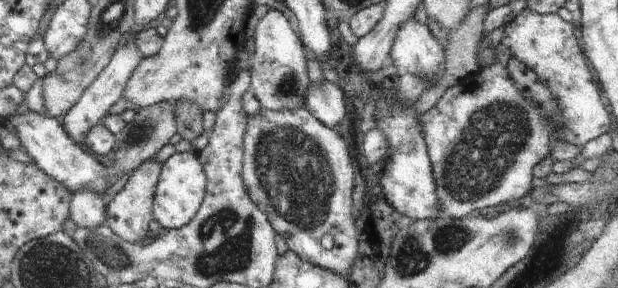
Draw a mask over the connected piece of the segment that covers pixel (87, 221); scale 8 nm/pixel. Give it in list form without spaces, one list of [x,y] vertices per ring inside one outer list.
[[[80,189],[72,195],[69,217],[78,227],[92,228],[102,224],[104,202],[94,189]]]

